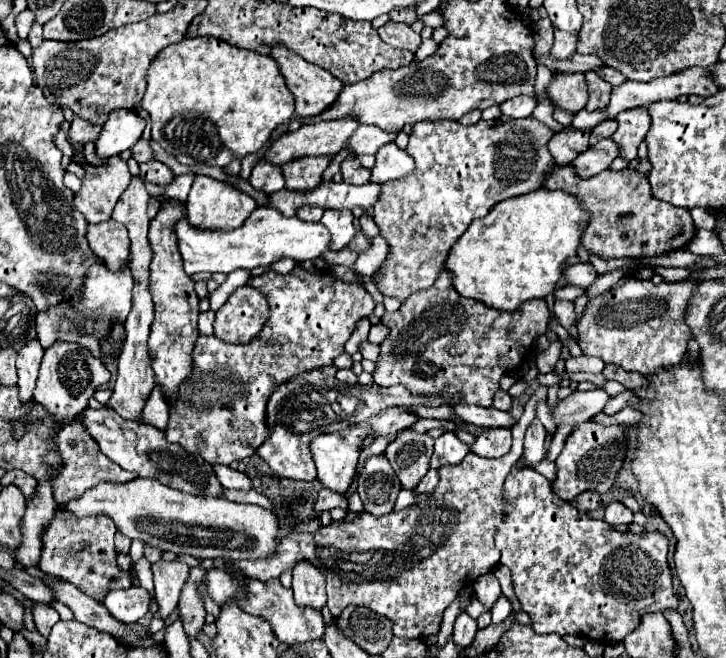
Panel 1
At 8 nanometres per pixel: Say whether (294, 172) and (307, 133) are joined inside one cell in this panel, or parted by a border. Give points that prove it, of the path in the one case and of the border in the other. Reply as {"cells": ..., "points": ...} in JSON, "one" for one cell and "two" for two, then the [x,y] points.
{"cells":"two","points":[[281,167],[284,166],[284,164],[289,164],[294,160],[299,160],[300,158],[305,158],[308,156],[333,157]]}

